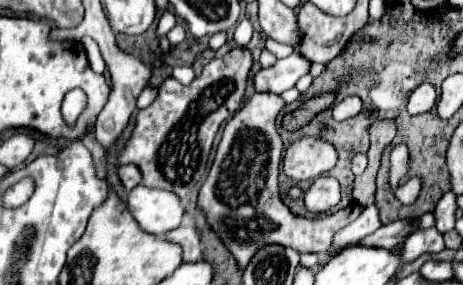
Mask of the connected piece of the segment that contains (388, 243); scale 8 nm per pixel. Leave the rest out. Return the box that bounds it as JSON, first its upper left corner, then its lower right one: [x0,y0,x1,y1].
[353,221,415,249]

